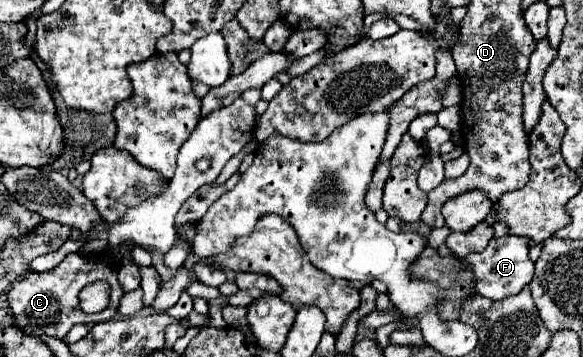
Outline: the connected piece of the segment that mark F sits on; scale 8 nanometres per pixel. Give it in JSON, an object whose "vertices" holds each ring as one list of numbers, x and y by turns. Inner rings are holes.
{"vertices":[[507,234,503,238,493,238,481,254,473,254,463,260,469,260,469,264,473,264,473,272,477,276,477,294,493,298,493,300,503,300,511,294,521,292,523,286,527,286,533,278,533,262,529,258,529,240,525,240,523,236]]}

